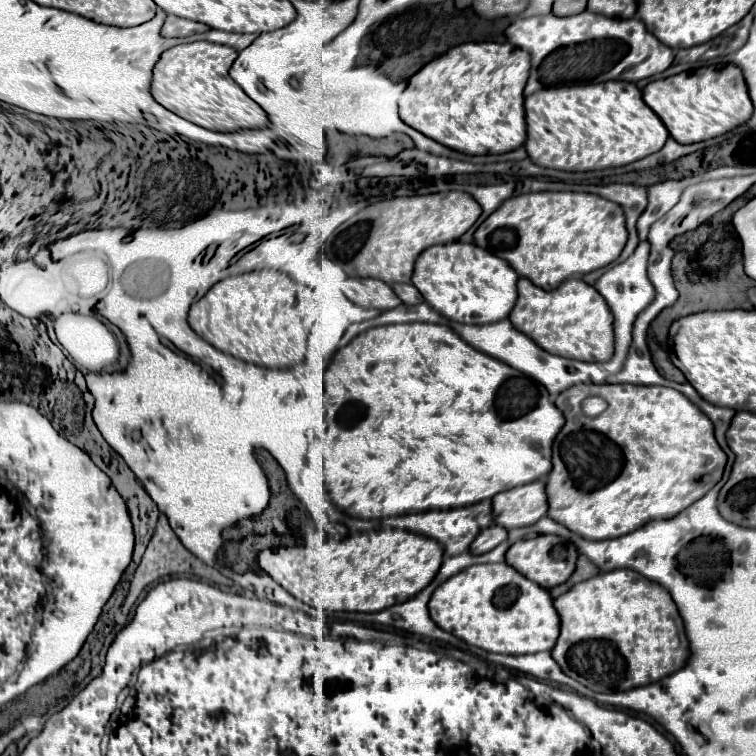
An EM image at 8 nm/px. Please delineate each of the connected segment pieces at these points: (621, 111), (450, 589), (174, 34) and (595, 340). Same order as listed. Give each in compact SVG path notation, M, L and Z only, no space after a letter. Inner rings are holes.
M602 82L602 84L576 84L576 86L560 86L538 90L524 100L528 138L526 152L530 160L544 168L566 170L566 172L588 172L588 170L604 170L618 168L642 160L654 152L658 152L668 140L668 130L662 120L644 104L642 92L636 84L630 82Z
M506 562L476 564L448 578L442 586L434 590L428 602L428 612L438 628L454 634L456 638L472 646L478 646L494 654L534 654L542 650L552 650L558 638L558 630L560 630L560 618L552 606L552 598L548 590L542 590L538 584L524 578L520 572L510 568Z
M166 16L166 22L162 26L162 34L166 38L180 38L180 36L190 36L190 34L196 34L196 32L206 32L210 28L206 28L204 24L200 22L192 22L192 20L186 20L186 18L180 18L180 16Z
M528 278L518 280L518 300L510 314L510 322L516 330L532 338L540 348L550 354L582 360L582 362L606 362L614 354L614 318L606 300L582 280L566 280L556 290L542 290Z

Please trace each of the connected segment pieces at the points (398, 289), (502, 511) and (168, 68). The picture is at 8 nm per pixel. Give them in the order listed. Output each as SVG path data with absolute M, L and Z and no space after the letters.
M394 284L392 290L394 290L394 294L398 294L402 304L406 304L406 306L414 306L414 304L422 302L420 292L412 284Z
M536 480L506 492L500 492L492 498L494 522L506 530L522 528L538 522L548 510L544 482Z
M188 42L166 50L154 66L152 96L166 110L216 132L234 132L240 128L266 128L270 120L266 112L244 94L244 90L228 76L238 52L230 46L212 42Z

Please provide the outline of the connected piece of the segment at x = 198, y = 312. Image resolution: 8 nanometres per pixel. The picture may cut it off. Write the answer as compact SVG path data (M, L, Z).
M260 270L214 284L204 298L192 304L188 324L224 354L266 368L290 368L304 360L308 332L314 324L312 310L314 298L308 286L276 270Z

